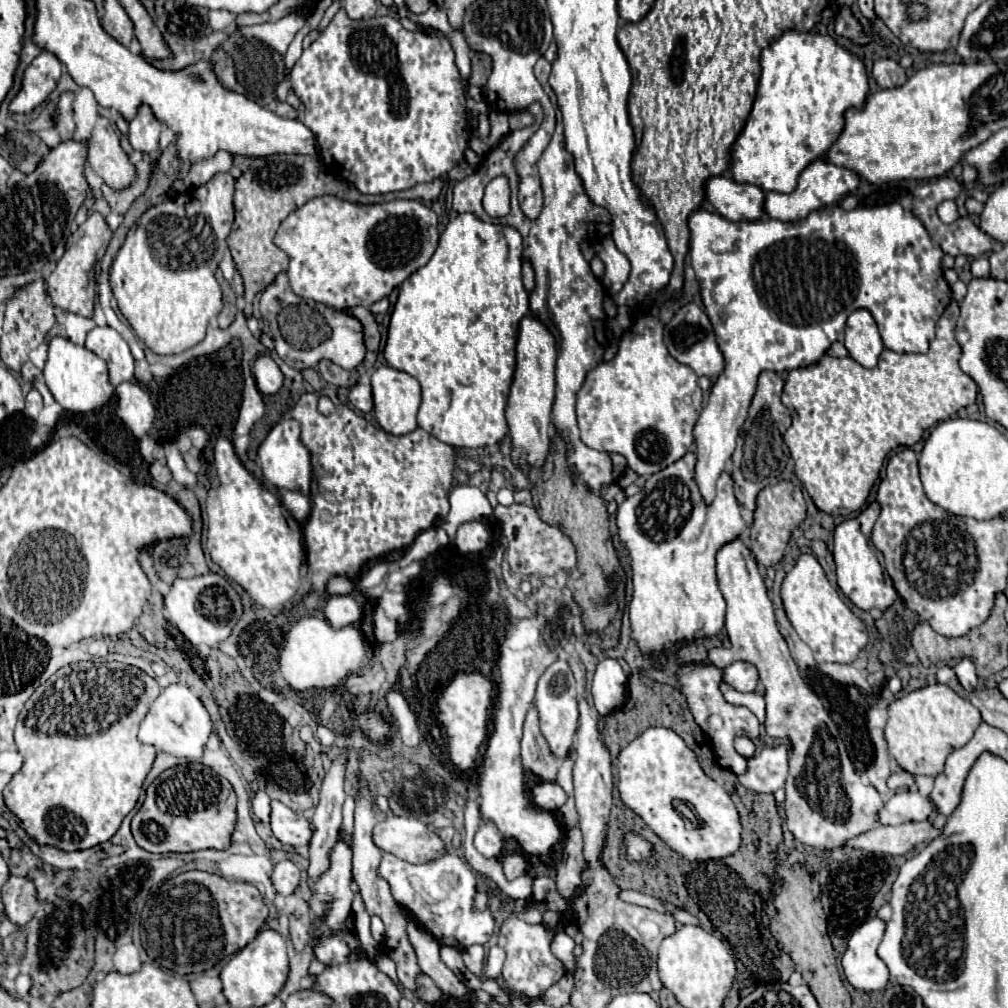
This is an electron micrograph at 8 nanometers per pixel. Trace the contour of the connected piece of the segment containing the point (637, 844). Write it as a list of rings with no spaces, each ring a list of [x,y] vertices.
[[[629,833],[625,837],[625,845],[627,845],[627,857],[633,859],[633,861],[643,861],[643,859],[651,861],[655,857],[649,843],[643,841],[637,833]]]

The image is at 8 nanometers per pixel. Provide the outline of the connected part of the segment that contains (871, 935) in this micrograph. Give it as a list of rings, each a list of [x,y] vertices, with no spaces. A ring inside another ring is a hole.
[[[873,917],[851,935],[849,947],[843,953],[845,977],[859,991],[879,991],[889,981],[889,971],[885,963],[877,957],[877,945],[883,937],[883,931],[885,921]]]

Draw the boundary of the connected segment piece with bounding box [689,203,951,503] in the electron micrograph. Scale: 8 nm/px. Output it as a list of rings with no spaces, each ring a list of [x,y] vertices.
[[[899,203],[857,207],[853,211],[829,205],[829,209],[819,209],[801,221],[777,221],[767,217],[755,223],[733,223],[717,213],[699,209],[691,215],[689,229],[691,265],[697,273],[701,299],[711,319],[717,345],[725,357],[725,371],[713,383],[709,401],[693,429],[697,441],[695,479],[703,499],[711,503],[717,477],[727,469],[727,461],[733,455],[735,439],[749,411],[761,371],[781,373],[819,363],[831,343],[843,341],[845,321],[857,309],[867,309],[873,315],[885,349],[899,355],[927,353],[935,337],[933,325],[937,325],[951,301],[951,289],[941,269],[941,247],[935,247],[915,213],[903,209]]]

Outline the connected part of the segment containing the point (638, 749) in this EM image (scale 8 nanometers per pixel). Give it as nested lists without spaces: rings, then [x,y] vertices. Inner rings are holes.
[[[665,727],[647,729],[619,753],[619,793],[629,809],[641,815],[665,843],[689,861],[721,859],[735,853],[741,845],[739,815],[731,797],[703,773],[695,753],[683,739]],[[675,799],[693,809],[697,825],[673,807]]]

